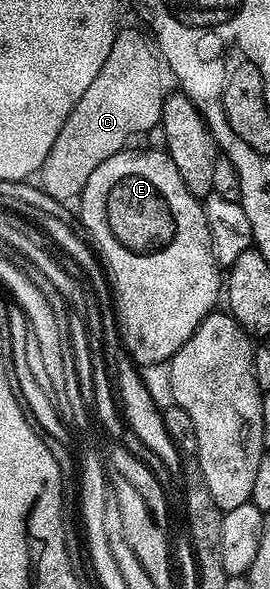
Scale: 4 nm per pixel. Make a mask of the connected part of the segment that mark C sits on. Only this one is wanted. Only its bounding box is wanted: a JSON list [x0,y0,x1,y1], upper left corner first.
[39,26,167,205]

